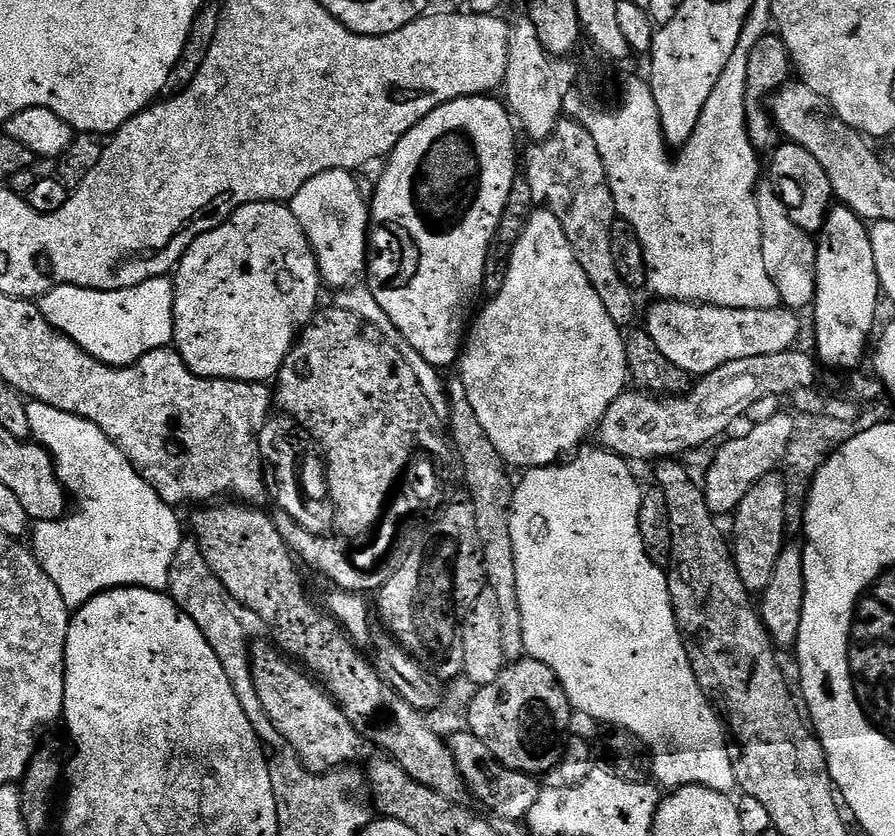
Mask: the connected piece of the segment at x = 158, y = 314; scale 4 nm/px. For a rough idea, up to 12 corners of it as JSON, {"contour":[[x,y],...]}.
{"contour":[[168,276],[39,297],[46,322],[124,368],[173,343]]}

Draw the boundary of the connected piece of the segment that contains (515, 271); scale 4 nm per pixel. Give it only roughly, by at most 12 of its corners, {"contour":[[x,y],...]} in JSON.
{"contour":[[533,211],[458,361],[519,470],[593,435],[625,333]]}

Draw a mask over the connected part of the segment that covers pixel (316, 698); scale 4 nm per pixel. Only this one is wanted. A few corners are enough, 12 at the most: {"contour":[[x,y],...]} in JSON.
{"contour":[[250,648],[258,702],[310,772],[364,752],[365,737],[307,671]]}

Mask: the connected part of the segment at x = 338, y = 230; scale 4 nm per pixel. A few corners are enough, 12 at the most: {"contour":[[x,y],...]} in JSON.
{"contour":[[352,172],[290,202],[325,285],[368,267],[370,204]]}

